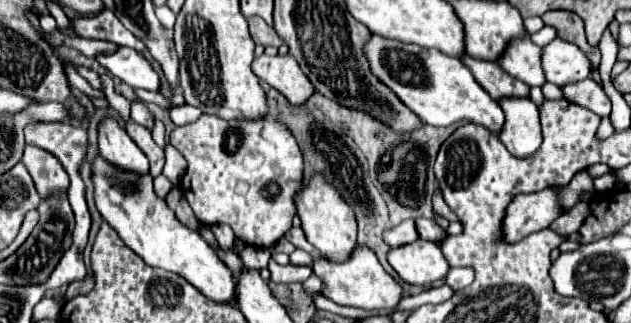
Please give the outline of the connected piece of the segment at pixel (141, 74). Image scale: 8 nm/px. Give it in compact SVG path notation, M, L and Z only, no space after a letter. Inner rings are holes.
M119 46L111 54L97 54L97 62L109 70L113 76L121 78L133 88L159 90L159 76L151 68L151 64L143 58L143 54L135 52L129 46Z

